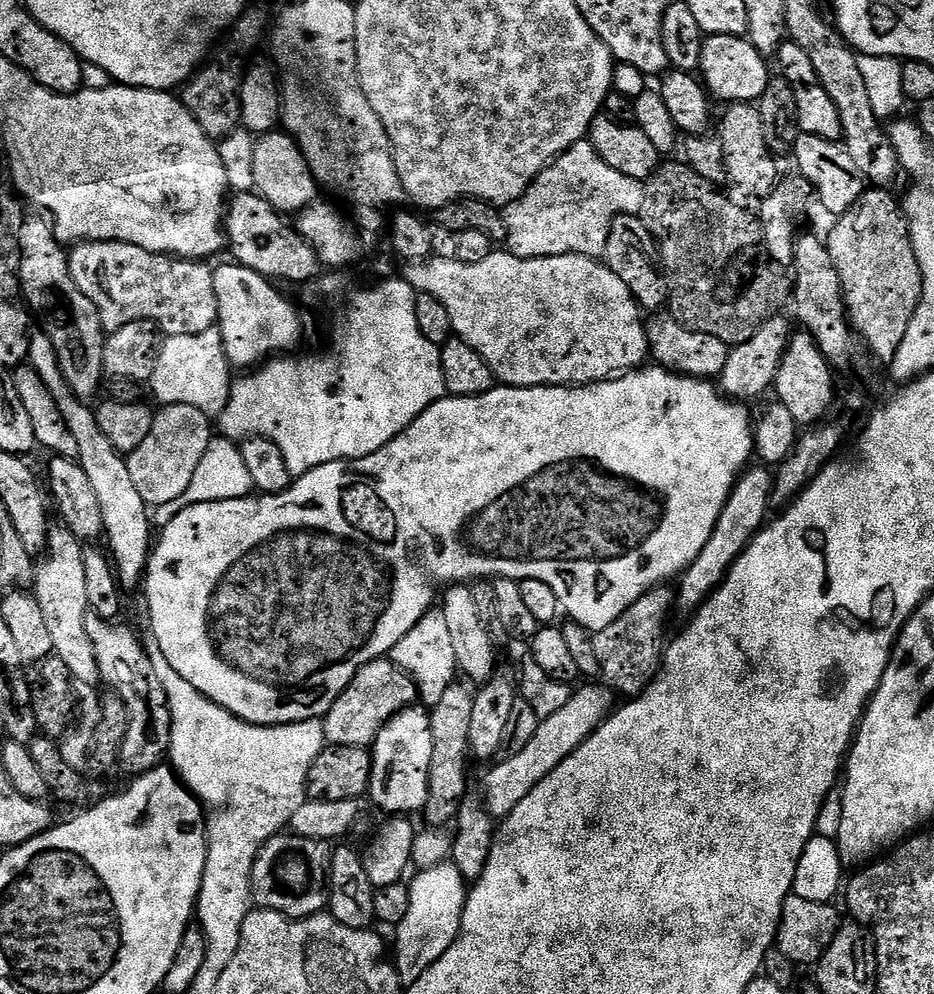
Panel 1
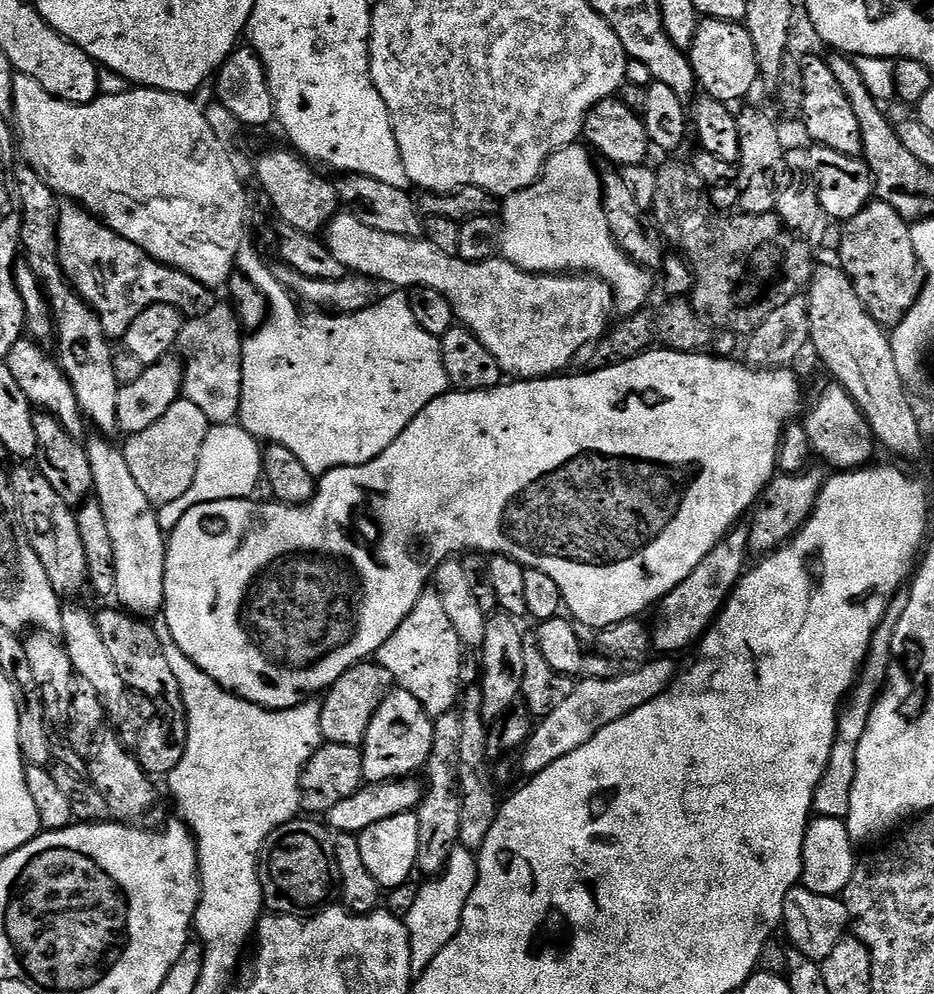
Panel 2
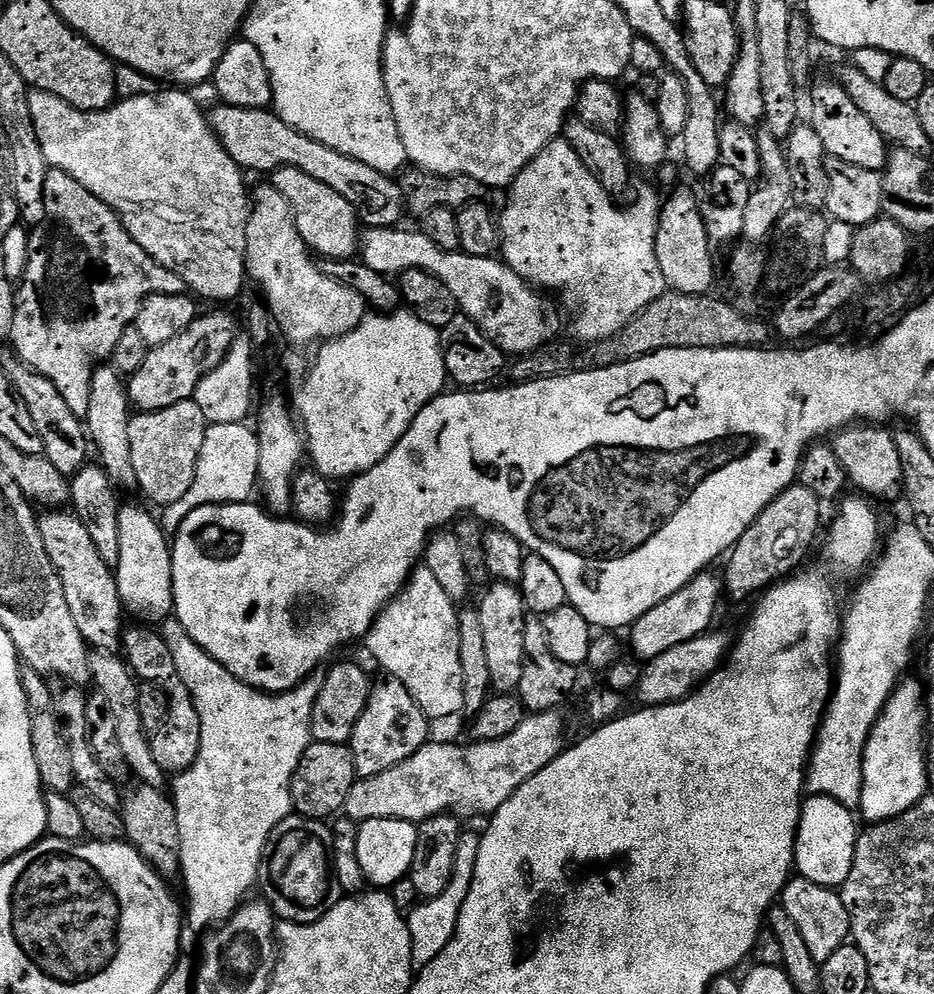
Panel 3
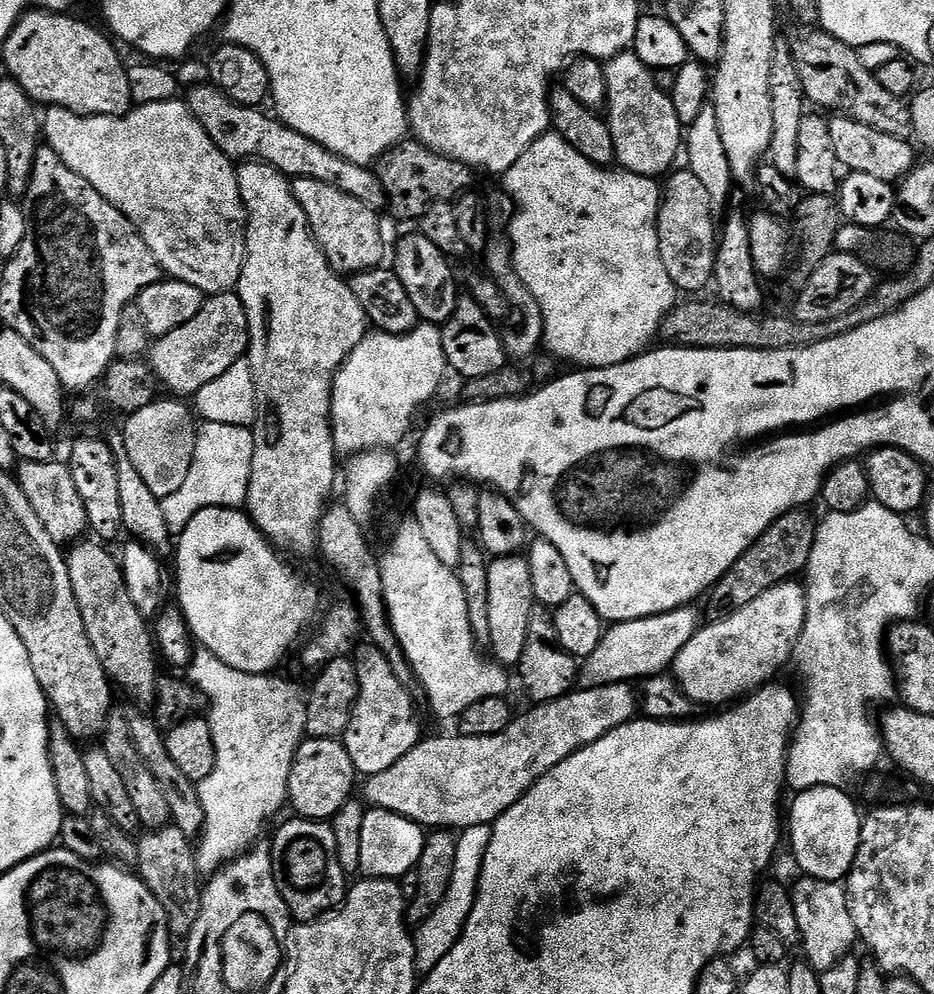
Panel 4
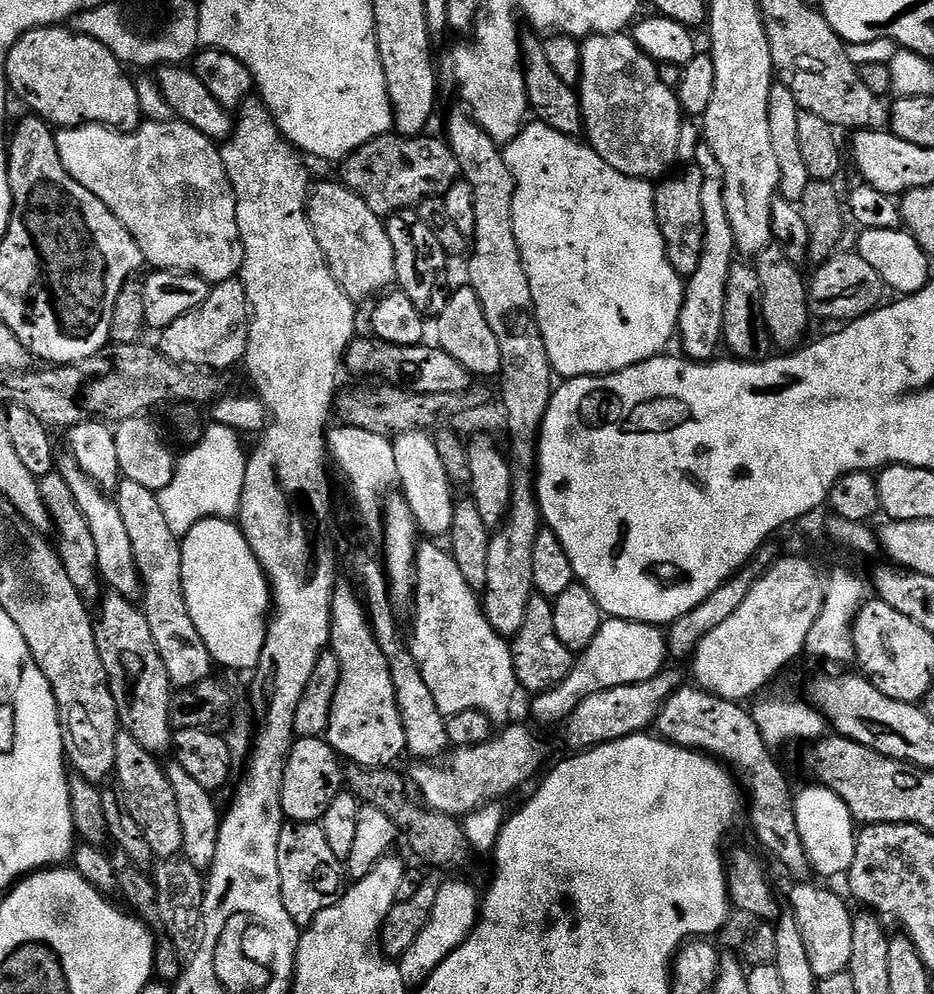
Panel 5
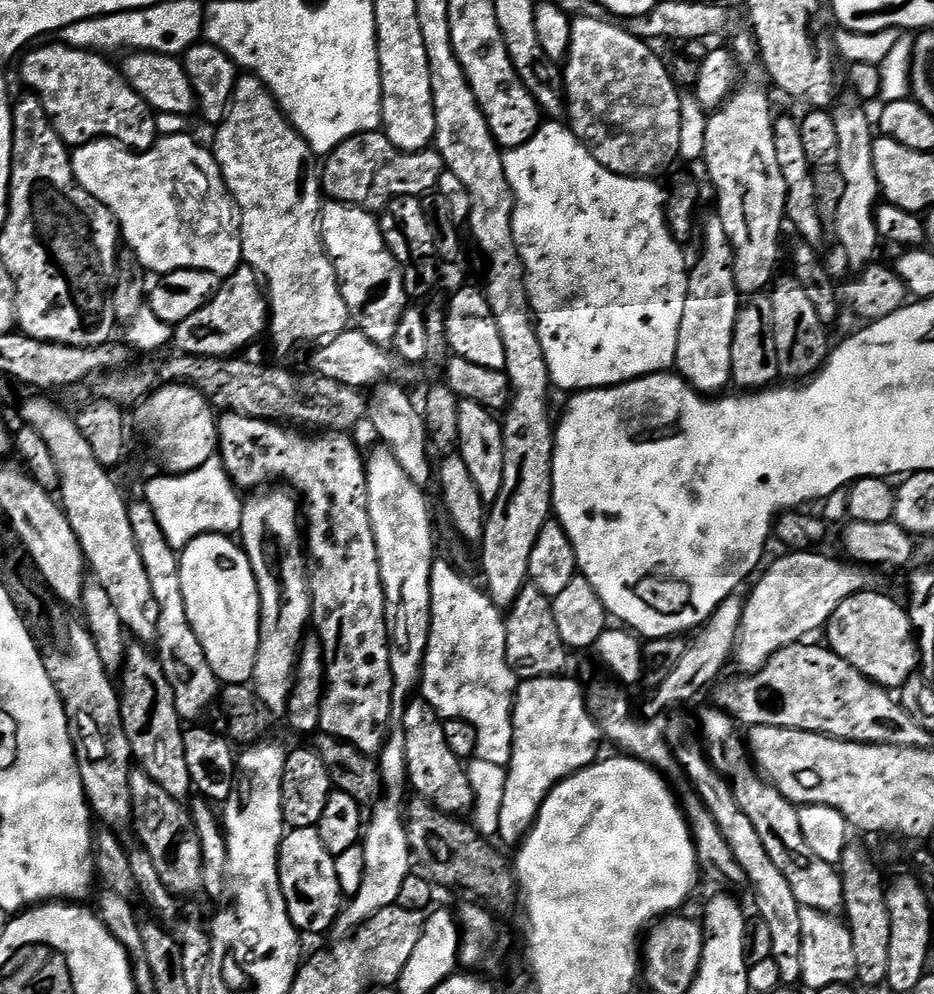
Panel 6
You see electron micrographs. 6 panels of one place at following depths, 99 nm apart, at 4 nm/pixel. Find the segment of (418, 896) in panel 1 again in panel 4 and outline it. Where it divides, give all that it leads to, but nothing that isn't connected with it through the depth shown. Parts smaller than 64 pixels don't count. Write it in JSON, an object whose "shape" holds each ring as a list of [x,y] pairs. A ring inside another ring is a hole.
{"shape":[[[487,824],[482,826],[470,826],[463,829],[456,836],[456,853],[454,854],[454,870],[450,878],[450,886],[438,902],[438,906],[425,918],[414,932],[416,945],[416,970],[417,973],[427,974],[450,954],[450,950],[458,942],[458,938],[464,933],[466,922],[470,918],[470,910],[476,901],[476,891],[480,885],[480,871],[486,850],[492,841],[492,829]]]}

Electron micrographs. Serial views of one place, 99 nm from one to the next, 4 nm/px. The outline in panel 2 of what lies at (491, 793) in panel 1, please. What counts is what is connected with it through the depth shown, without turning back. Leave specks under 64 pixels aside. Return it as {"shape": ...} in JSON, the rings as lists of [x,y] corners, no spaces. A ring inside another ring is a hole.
{"shape":[[[668,656],[645,661],[636,669],[629,669],[615,679],[590,679],[585,677],[575,683],[569,698],[550,715],[543,717],[533,729],[531,738],[524,745],[520,758],[522,768],[528,776],[533,776],[553,765],[559,758],[584,746],[598,732],[626,714],[640,709],[646,702],[664,693],[675,681],[678,668]]]}

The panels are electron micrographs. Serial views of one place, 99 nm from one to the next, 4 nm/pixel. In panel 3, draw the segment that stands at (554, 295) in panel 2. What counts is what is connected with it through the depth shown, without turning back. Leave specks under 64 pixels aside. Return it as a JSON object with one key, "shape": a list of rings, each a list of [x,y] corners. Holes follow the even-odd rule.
{"shape":[[[404,226],[368,228],[363,233],[358,256],[370,270],[378,270],[378,274],[389,278],[415,268],[434,274],[434,278],[441,280],[446,290],[454,294],[457,309],[469,316],[506,354],[513,352],[513,357],[519,358],[535,348],[543,348],[549,339],[544,300],[540,297],[543,295],[499,259],[470,256],[463,250],[447,252],[434,246],[426,234],[418,230],[407,232]]]}

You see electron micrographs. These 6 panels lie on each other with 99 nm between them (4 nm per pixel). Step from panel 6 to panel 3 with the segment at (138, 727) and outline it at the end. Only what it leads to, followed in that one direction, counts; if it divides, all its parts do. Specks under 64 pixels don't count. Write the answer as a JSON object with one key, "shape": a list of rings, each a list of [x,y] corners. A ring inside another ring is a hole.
{"shape":[[[48,510],[44,514],[39,517],[42,546],[46,546],[46,554],[50,554],[50,562],[54,562],[58,578],[62,578],[62,594],[66,594],[66,606],[70,606],[74,626],[78,626],[82,638],[93,649],[115,653],[121,647],[126,627],[115,571],[102,562],[102,554],[98,554],[79,516],[68,510]]]}

